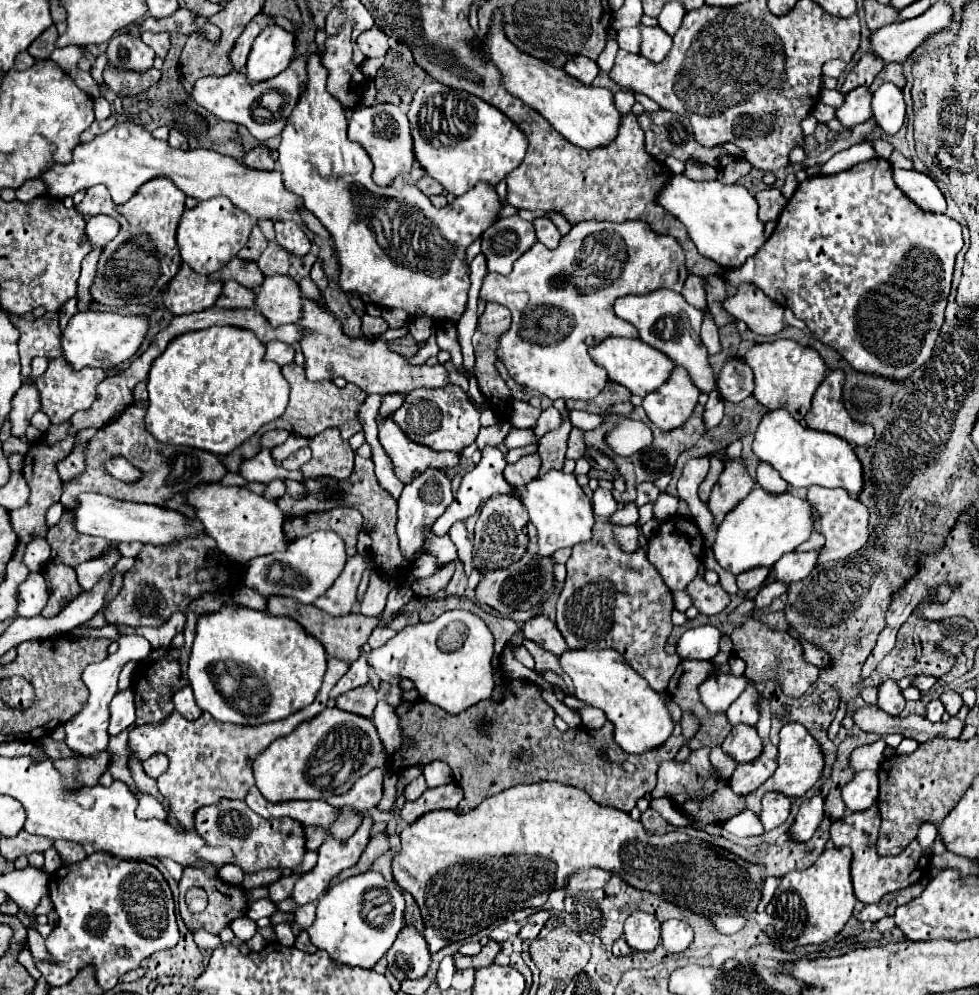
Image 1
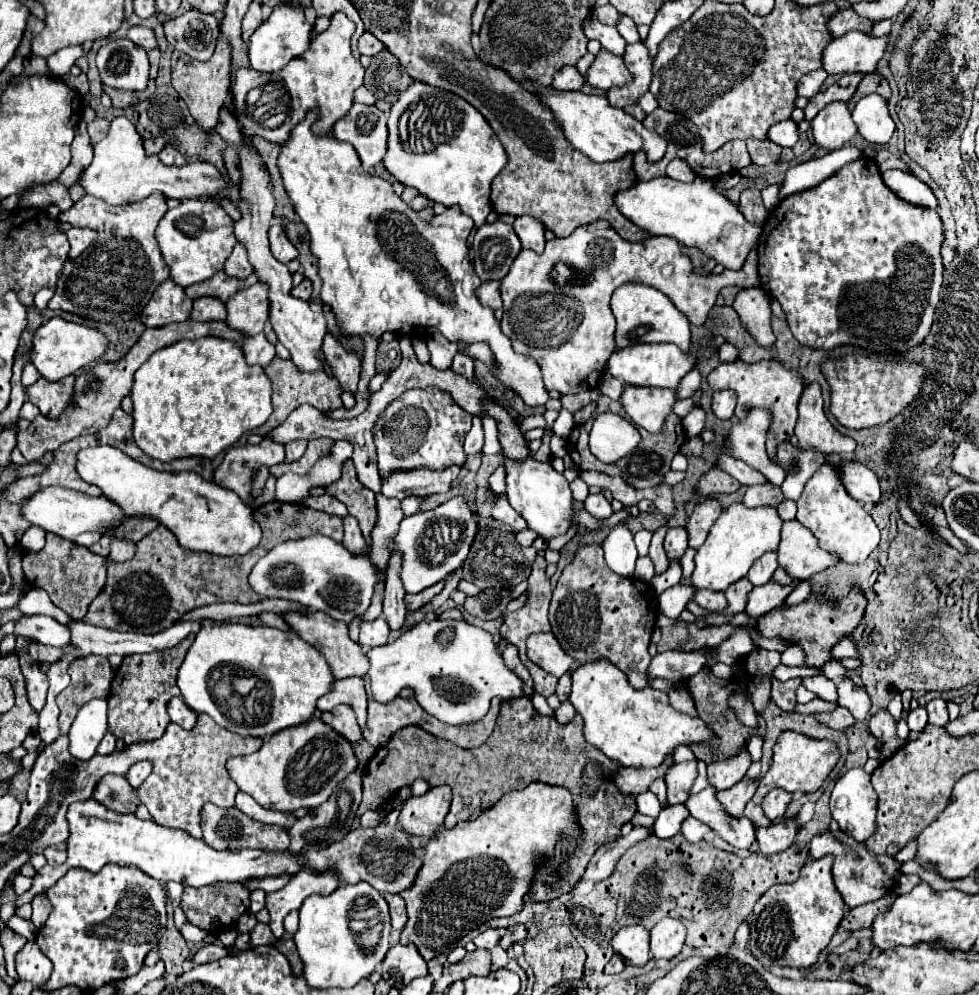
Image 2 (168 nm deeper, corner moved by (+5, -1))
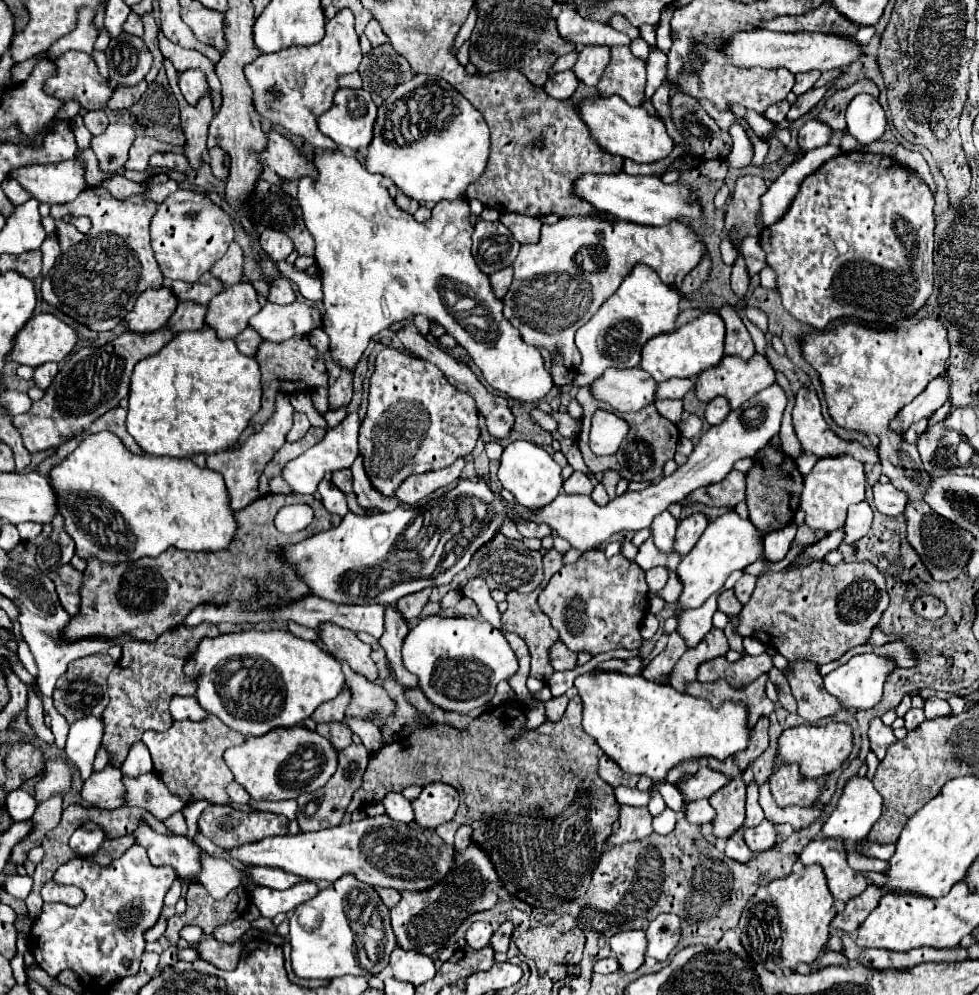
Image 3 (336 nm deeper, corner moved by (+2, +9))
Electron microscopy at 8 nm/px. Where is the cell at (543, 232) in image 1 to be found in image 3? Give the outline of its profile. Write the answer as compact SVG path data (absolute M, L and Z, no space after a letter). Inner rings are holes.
M503 213L499 221L511 231L511 235L521 243L537 243L539 241L539 229L541 221L537 217L519 215L519 213Z

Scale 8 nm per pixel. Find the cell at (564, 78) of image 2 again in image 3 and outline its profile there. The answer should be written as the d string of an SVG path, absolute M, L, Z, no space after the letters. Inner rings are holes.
M563 71L563 73L557 73L553 77L547 79L547 83L543 85L543 89L547 91L547 95L551 95L553 99L571 99L571 95L575 93L579 81L577 77L573 75L573 71Z

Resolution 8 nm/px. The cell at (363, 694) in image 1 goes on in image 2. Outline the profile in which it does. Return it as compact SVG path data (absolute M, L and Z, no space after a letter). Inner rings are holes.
M338 705L336 709L332 709L332 713L322 713L322 721L328 723L332 729L336 729L354 745L362 739L360 725L356 725L356 715L350 705Z

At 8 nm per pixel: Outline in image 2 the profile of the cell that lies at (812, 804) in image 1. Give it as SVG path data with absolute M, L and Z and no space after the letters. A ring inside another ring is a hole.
M784 819L782 823L764 827L764 829L756 829L756 839L760 843L760 853L764 855L774 855L774 853L782 853L784 849L788 849L796 835L798 835L800 827L796 823L796 819Z

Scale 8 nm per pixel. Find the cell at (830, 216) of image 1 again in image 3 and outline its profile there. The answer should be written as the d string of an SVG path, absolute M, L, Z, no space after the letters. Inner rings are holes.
M843 153L837 155L829 161L825 161L815 173L811 173L799 187L799 193L795 195L789 211L783 215L783 219L779 219L775 225L765 227L759 235L761 247L767 253L767 265L771 269L775 269L777 273L777 289L781 293L783 299L783 307L799 321L811 325L813 329L825 329L833 319L839 317L853 317L857 315L861 321L869 323L869 325L883 325L883 327L891 327L897 321L903 321L907 317L911 317L919 307L923 307L927 303L927 297L933 291L933 249L935 249L935 241L933 241L933 229L935 229L935 219L933 219L933 193L927 187L927 183L923 181L921 175L909 171L907 167L899 165L893 157L883 155L883 153ZM837 241L843 241L843 251L839 251L835 247Z

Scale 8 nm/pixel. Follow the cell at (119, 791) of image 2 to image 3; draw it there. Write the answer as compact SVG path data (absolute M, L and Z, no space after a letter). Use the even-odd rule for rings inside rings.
M145 773L135 779L123 777L123 783L127 787L127 807L141 807L161 823L185 807L183 799L175 799L175 795L167 791L167 785L155 773Z

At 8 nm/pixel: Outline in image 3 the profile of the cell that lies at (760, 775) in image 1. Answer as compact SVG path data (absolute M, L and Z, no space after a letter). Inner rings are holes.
M741 777L723 785L715 795L709 797L715 809L713 835L717 839L729 839L745 821L745 783Z

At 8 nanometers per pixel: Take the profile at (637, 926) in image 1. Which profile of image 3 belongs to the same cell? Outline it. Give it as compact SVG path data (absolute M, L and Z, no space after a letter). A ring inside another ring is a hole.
M621 931L611 937L611 951L619 961L619 969L633 973L643 965L645 959L645 931Z

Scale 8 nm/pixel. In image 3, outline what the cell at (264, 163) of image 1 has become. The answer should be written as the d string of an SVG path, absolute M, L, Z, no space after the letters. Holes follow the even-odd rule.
M219 147L209 149L209 165L211 165L211 171L217 179L221 179L221 181L227 179L227 175L229 175L229 157L225 155L225 151L221 151Z

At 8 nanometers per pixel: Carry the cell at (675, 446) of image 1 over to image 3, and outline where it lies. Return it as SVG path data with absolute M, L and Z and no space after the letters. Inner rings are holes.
M581 387L579 393L577 393L577 401L579 405L583 407L583 417L581 417L581 433L577 437L577 445L583 453L583 459L585 459L585 465L589 467L589 471L597 473L597 471L607 471L607 469L615 469L623 479L627 481L657 481L661 475L663 475L663 465L667 459L671 459L675 455L675 445L679 441L679 431L677 427L667 421L665 417L661 417L655 409L655 405L647 405L643 407L643 411L637 411L637 413L627 413L627 415L619 415L623 417L627 423L629 423L629 433L625 437L625 441L621 443L621 449L619 453L611 455L611 457L597 457L591 453L589 449L589 427L591 427L591 417L593 417L593 411L595 409L601 409L601 403L597 405L589 405L591 399L587 397L589 393L585 391L587 387Z

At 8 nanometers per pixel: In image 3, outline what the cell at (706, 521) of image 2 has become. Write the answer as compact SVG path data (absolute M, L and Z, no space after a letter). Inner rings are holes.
M695 513L695 515L679 521L679 527L675 533L675 545L673 545L675 553L687 555L695 547L697 539L705 531L705 527L707 527L707 519L701 513Z

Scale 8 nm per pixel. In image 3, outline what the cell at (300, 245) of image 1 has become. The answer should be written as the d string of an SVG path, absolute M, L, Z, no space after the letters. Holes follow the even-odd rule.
M265 229L259 237L261 249L273 259L273 261L285 261L287 255L293 251L293 243L291 239L281 233L281 231L273 231L273 229Z

